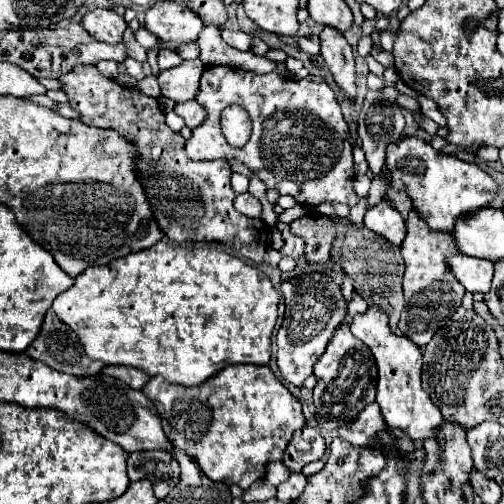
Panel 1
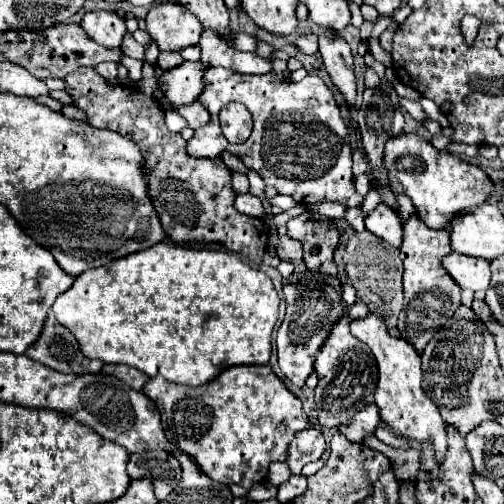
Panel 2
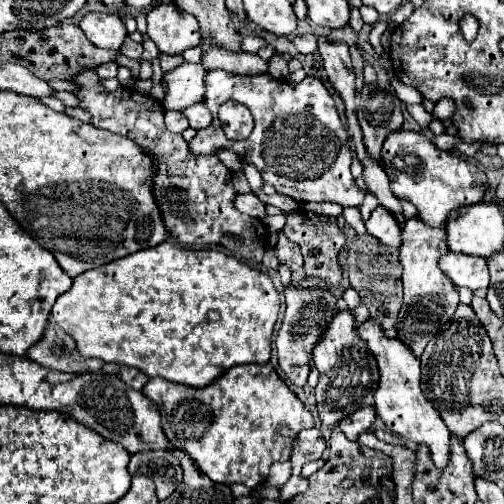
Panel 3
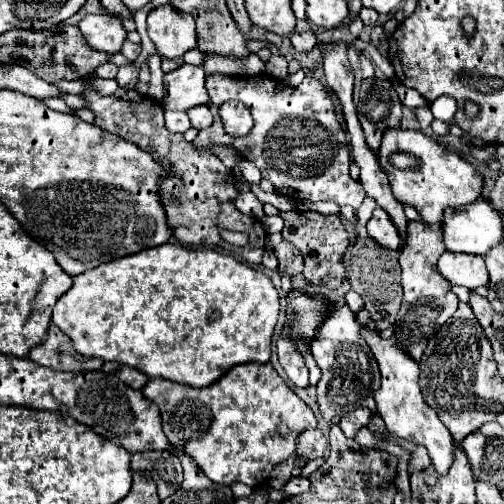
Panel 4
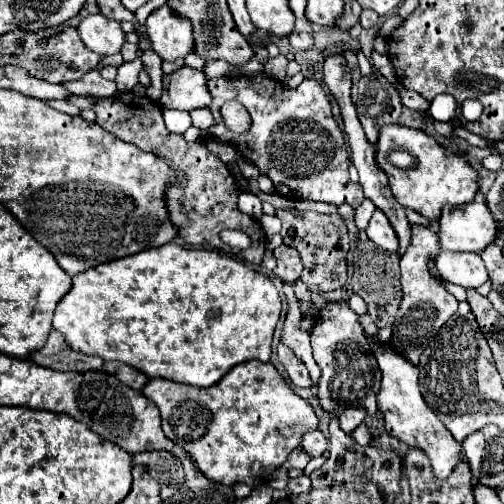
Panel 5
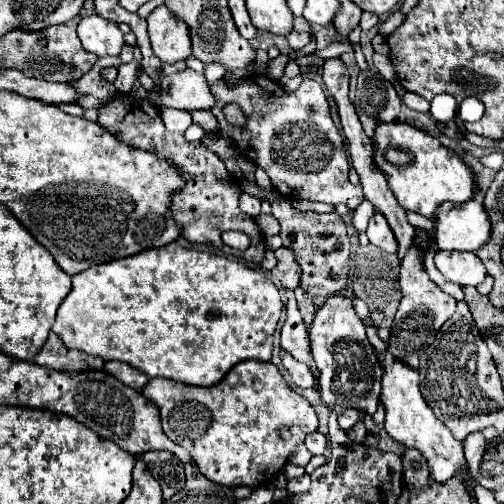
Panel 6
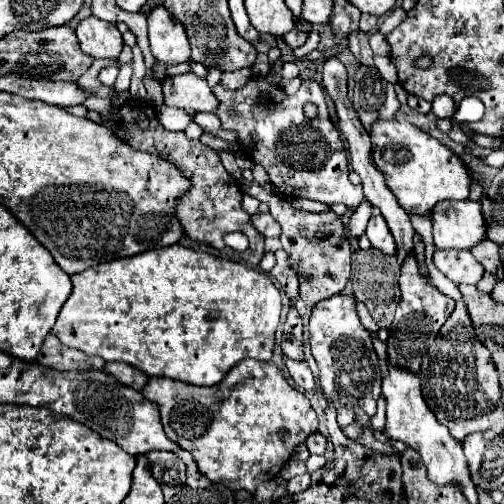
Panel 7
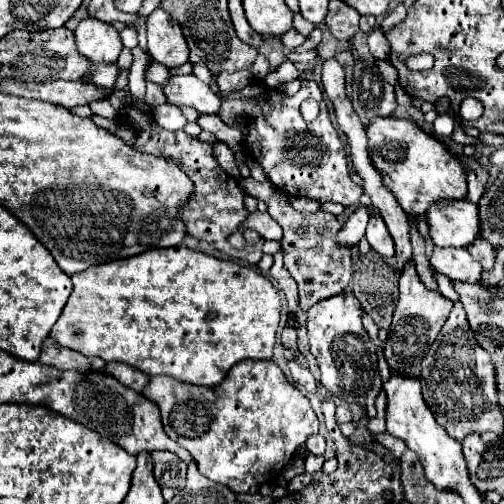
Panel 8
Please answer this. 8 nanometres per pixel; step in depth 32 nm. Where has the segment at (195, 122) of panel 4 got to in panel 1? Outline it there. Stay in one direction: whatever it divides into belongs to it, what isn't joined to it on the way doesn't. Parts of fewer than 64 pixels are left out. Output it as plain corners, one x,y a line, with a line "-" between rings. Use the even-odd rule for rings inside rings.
190,100
190,102
184,102
184,104
176,104
174,112
186,120
188,128
196,128
206,120
206,112
196,100

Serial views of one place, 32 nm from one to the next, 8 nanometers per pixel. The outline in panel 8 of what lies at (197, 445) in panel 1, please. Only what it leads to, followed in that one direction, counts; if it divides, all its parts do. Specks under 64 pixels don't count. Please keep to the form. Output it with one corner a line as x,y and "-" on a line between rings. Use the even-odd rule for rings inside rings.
242,360
230,368
222,384
212,388
184,384
170,376
152,376
142,394
158,404
166,434
192,454
198,470
208,480
220,482
236,494
254,494
262,484
276,480
306,444
308,436
318,432
318,418
308,398
286,380
284,372
272,360

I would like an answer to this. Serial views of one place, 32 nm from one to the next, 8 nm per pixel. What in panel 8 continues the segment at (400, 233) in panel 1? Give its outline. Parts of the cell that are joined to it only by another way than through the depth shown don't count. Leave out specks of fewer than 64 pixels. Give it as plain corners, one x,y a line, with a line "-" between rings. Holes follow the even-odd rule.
372,216
366,228
366,240
370,242
372,250
378,252
384,258
392,258
394,256
394,240
384,224
384,220
380,216

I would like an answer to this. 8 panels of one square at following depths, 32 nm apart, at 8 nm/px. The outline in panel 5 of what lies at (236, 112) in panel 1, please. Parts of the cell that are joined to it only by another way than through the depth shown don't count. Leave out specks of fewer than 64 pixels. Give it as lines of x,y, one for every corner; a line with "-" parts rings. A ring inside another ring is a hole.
226,102
222,106
222,116
226,122
234,122
236,132
246,132
250,128
250,116
240,102

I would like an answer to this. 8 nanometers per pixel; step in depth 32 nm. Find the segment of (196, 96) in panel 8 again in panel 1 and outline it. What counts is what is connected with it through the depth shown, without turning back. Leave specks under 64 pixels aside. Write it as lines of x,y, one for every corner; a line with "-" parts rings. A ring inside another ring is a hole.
184,60
176,68
162,70
158,76
162,96
170,98
176,104
194,100
196,92
200,90
202,72
204,72
202,60

